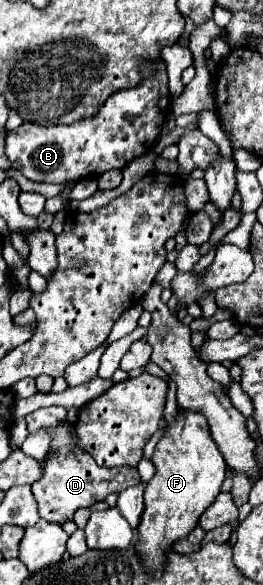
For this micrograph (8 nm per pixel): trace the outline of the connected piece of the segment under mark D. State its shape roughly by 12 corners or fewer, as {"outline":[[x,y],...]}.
{"outline":[[63,407],[27,417],[29,433],[51,429],[39,515],[65,523],[81,507],[137,485],[131,467],[103,469],[71,447]]}

